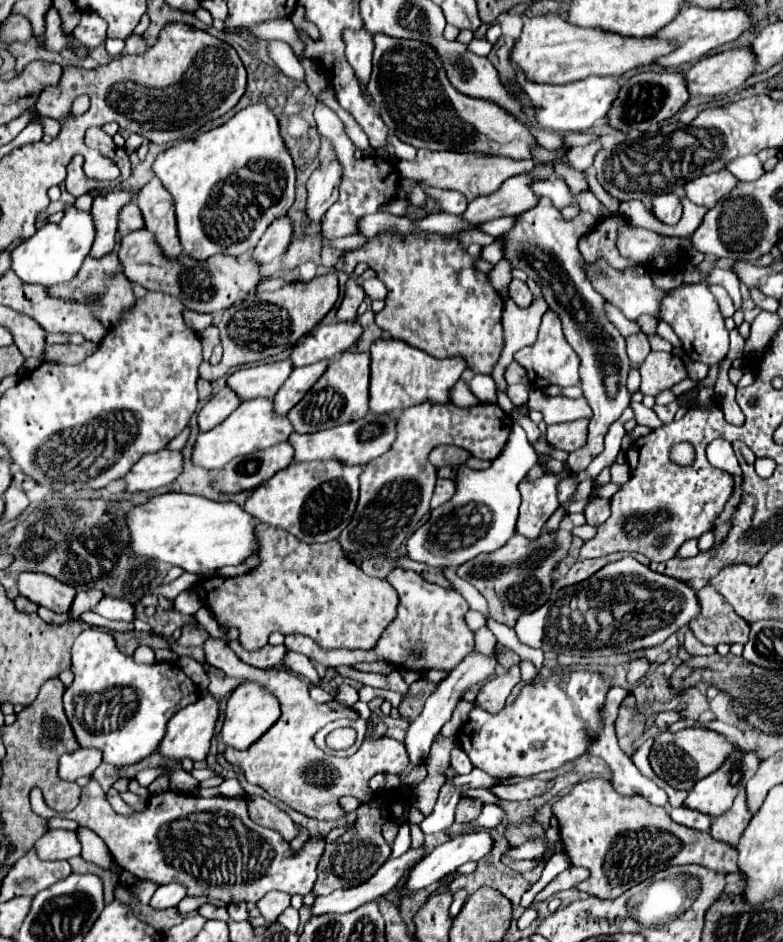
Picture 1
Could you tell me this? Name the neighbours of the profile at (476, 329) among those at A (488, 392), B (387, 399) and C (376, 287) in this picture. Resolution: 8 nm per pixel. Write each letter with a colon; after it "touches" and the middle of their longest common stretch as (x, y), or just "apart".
A: touches (480, 374)
B: touches (427, 352)
C: touches (384, 284)

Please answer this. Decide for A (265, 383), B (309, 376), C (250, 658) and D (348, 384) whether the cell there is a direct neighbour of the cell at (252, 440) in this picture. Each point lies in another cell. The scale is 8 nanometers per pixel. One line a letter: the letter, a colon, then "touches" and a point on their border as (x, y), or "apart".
A: touches (257, 397)
B: touches (276, 410)
C: apart
D: touches (290, 422)

